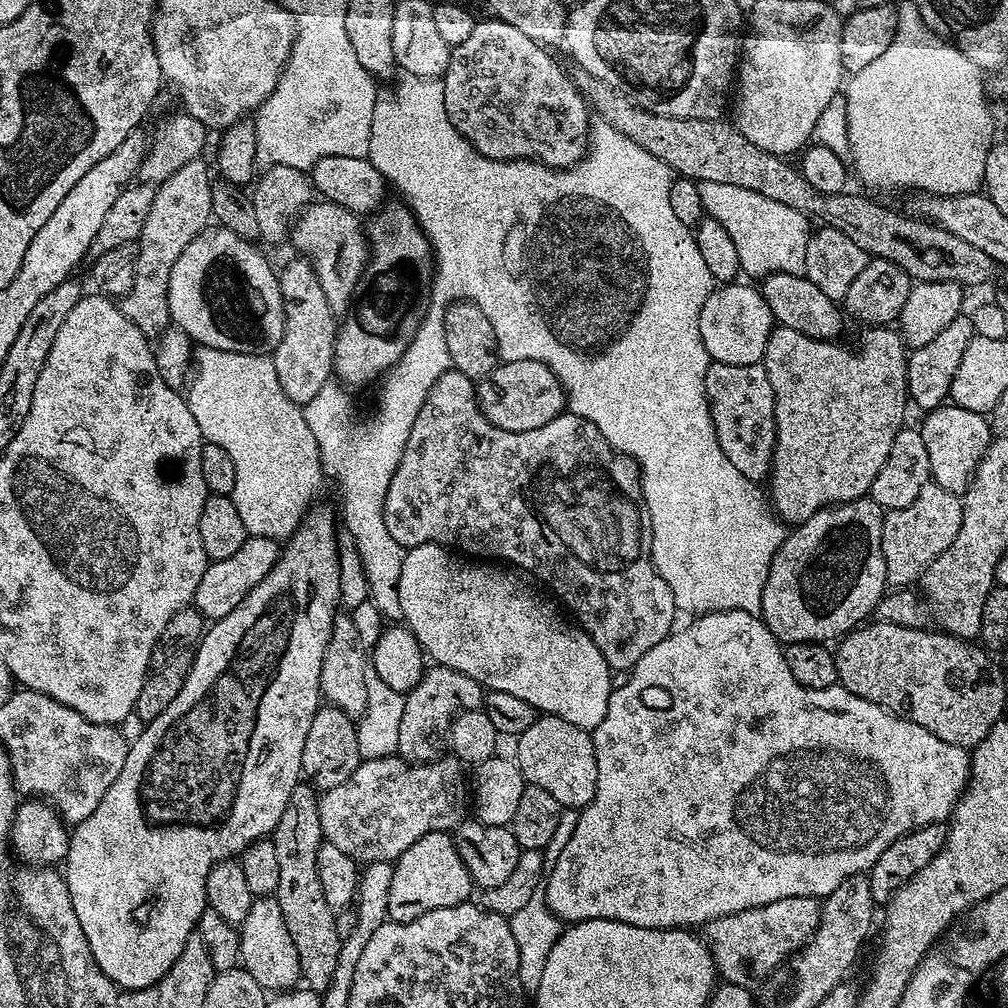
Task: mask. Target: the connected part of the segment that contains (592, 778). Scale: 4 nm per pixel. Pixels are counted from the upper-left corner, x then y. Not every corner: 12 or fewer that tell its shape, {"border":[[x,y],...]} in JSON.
{"border":[[540,714],[515,737],[525,781],[579,810],[598,786],[589,729]]}

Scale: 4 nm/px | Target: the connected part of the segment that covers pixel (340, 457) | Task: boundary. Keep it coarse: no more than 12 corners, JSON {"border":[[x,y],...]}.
{"border":[[428,308],[372,420],[329,382],[303,405],[342,510],[390,490],[426,394],[452,368]]}

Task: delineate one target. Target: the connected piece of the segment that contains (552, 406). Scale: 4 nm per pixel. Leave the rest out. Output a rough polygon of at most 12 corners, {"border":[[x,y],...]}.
{"border":[[506,360],[479,381],[484,417],[511,432],[566,408],[554,370]]}

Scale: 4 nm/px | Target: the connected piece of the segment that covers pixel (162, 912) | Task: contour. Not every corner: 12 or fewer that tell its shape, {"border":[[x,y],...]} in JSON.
{"border":[[338,516],[194,649],[62,875],[117,989],[301,783]]}

